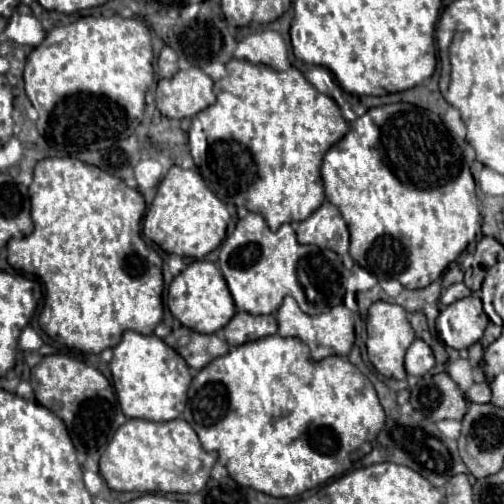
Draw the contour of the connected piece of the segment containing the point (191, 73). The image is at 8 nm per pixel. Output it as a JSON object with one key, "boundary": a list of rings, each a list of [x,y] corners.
{"boundary":[[[198,66],[180,70],[170,80],[158,80],[156,108],[166,118],[192,118],[216,102],[212,84],[212,78]]]}

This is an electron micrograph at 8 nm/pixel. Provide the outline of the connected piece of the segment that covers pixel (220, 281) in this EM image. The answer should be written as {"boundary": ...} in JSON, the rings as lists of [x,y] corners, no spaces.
{"boundary":[[[208,260],[192,262],[184,272],[180,272],[172,280],[168,290],[168,308],[186,328],[198,330],[202,334],[218,332],[226,326],[226,322],[230,322],[236,312],[234,300],[230,298],[230,290],[226,286],[226,280],[222,278],[218,264]]]}

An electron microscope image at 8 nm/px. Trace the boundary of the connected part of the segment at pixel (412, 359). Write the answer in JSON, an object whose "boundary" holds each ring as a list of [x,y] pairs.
{"boundary":[[[416,338],[406,352],[404,366],[406,366],[406,372],[412,376],[422,376],[422,374],[430,372],[434,368],[434,354],[432,354],[430,346],[424,340]]]}

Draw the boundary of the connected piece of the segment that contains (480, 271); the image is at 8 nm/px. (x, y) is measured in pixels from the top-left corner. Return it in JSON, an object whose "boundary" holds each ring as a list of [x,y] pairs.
{"boundary":[[[474,266],[474,268],[468,268],[464,273],[464,284],[470,286],[474,292],[480,292],[480,286],[482,286],[482,280],[484,280],[484,268],[480,266]]]}

